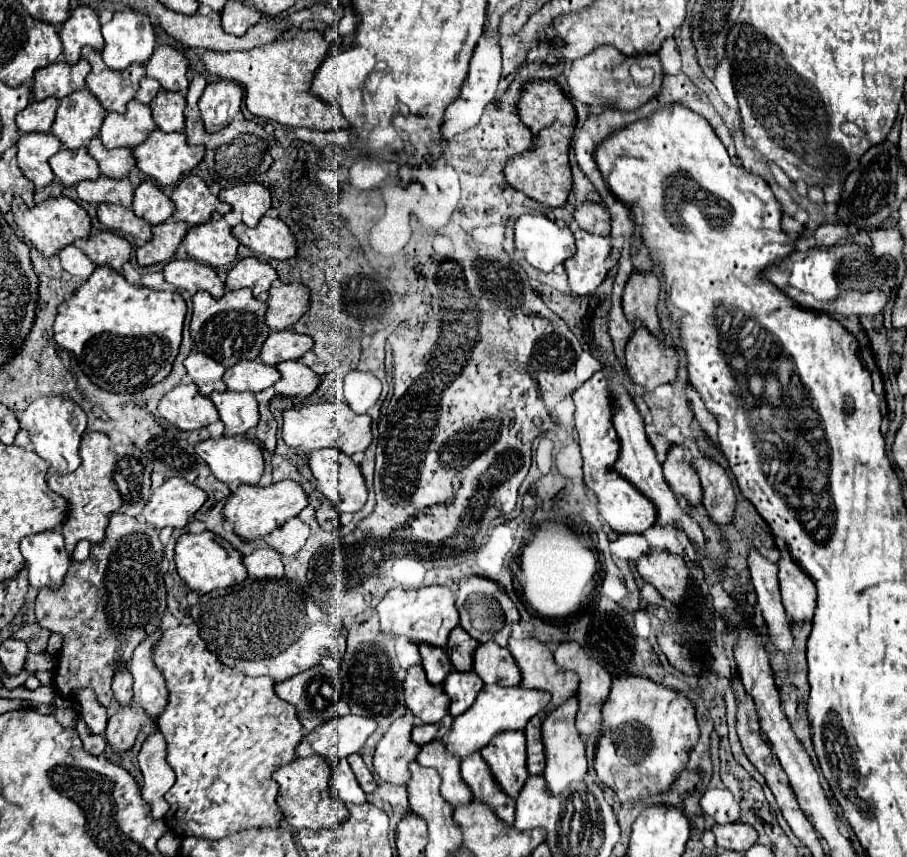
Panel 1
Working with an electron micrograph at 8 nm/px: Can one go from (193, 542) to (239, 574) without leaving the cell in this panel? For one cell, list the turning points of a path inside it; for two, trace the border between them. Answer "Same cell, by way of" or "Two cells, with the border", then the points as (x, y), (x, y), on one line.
Same cell, by way of (200, 539), (226, 565)

